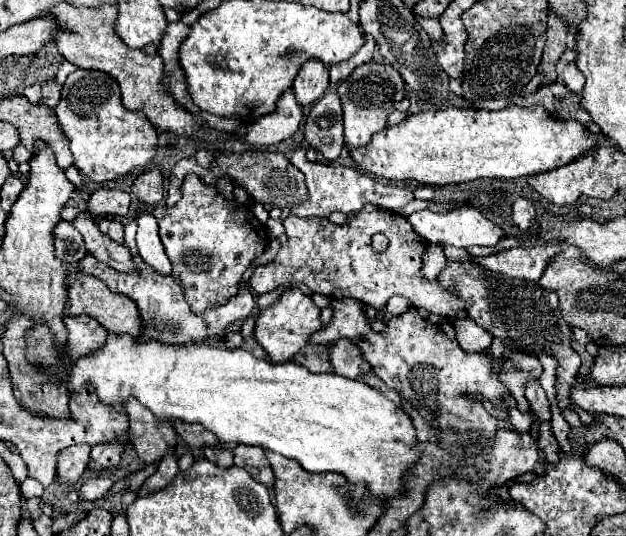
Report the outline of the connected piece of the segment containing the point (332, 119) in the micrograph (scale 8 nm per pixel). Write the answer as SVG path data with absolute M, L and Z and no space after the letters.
M335 92L325 94L305 118L305 142L321 152L325 160L337 160L343 150L343 116Z

